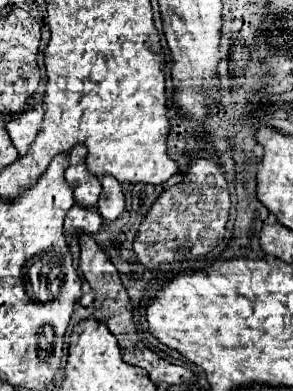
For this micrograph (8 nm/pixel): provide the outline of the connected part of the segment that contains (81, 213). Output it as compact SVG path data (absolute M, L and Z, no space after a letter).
M75 204L67 212L65 222L71 222L71 228L83 228L85 232L97 232L103 220L95 208L81 208L79 204Z

